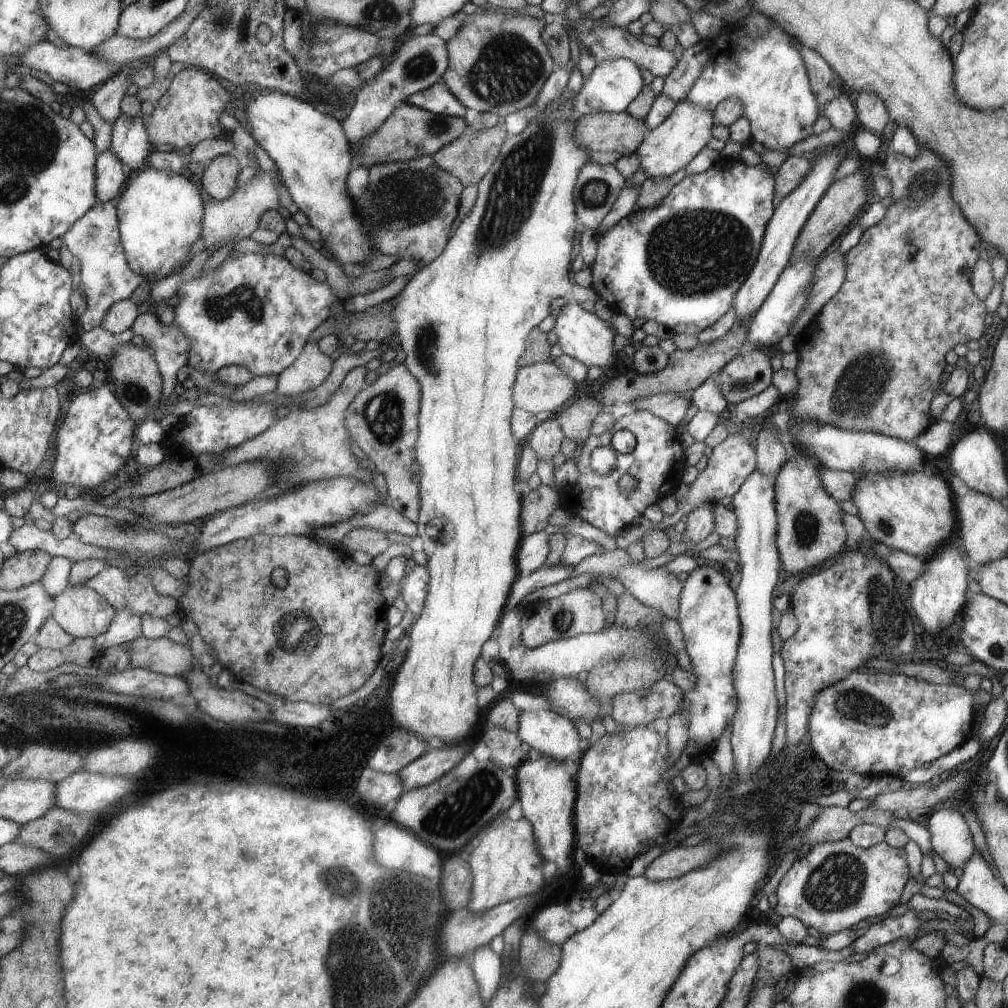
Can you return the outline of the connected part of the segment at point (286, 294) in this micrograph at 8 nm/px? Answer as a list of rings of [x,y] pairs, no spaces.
[[[247,253],[232,258],[228,256],[220,266],[204,276],[201,276],[201,271],[202,269],[195,280],[184,284],[174,294],[174,296],[178,294],[180,302],[173,308],[175,314],[173,323],[191,342],[188,366],[216,373],[225,366],[237,364],[253,371],[255,376],[278,376],[288,369],[301,356],[310,334],[318,325],[328,320],[336,301],[343,304],[346,312],[350,314],[362,313],[390,301],[411,279],[407,275],[394,277],[381,289],[365,295],[354,294],[350,298],[340,300],[328,282],[316,282],[312,278],[312,273],[304,272],[282,255]]]

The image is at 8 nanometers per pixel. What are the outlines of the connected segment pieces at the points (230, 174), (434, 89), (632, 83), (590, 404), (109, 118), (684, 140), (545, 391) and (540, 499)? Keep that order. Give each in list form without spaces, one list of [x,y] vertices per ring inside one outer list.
[[[219,155],[207,163],[202,186],[216,201],[226,200],[237,188],[237,176],[243,163],[232,155]]]
[[[436,82],[427,89],[406,96],[404,103],[439,114],[464,118],[466,107],[448,90],[443,82]]]
[[[625,58],[600,61],[574,98],[574,118],[579,119],[590,113],[624,113],[642,88],[642,72],[635,62]]]
[[[590,394],[586,398],[576,399],[566,410],[556,417],[566,439],[581,445],[592,434],[593,420],[605,410],[605,406],[597,398],[597,394]]]
[[[122,71],[118,76],[110,77],[92,91],[91,102],[101,118],[110,124],[116,120],[121,113],[120,101],[132,83],[129,72]]]
[[[688,99],[677,102],[670,116],[644,136],[644,142],[636,152],[640,159],[640,167],[652,178],[662,178],[678,172],[710,142],[710,130],[715,122],[713,111],[696,106]]]
[[[553,360],[520,367],[513,389],[516,408],[535,415],[550,412],[552,417],[574,394],[573,379]]]
[[[549,485],[526,490],[522,497],[522,526],[527,535],[544,531],[552,512],[562,506],[561,496]]]

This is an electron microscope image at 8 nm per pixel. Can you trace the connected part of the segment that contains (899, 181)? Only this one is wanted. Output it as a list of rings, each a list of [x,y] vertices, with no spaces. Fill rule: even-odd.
[[[918,144],[919,152],[915,158],[910,158],[905,156],[903,153],[896,152],[891,150],[888,152],[887,158],[884,160],[883,166],[886,170],[885,174],[889,178],[891,189],[890,196],[892,196],[892,205],[887,207],[884,218],[878,222],[878,224],[868,228],[868,230],[862,233],[860,237],[860,242],[851,248],[846,254],[843,254],[844,262],[845,262],[845,279],[842,283],[842,286],[839,288],[839,291],[820,309],[819,313],[816,313],[813,316],[812,322],[808,323],[796,336],[796,346],[795,351],[797,352],[799,361],[796,365],[796,368],[793,370],[796,378],[798,379],[798,388],[795,392],[795,397],[792,402],[789,404],[784,404],[788,413],[790,414],[790,418],[800,419],[800,420],[813,420],[814,423],[824,423],[824,424],[833,424],[834,426],[840,428],[846,428],[848,431],[862,431],[862,432],[876,432],[883,435],[888,435],[890,437],[894,437],[897,439],[902,439],[905,441],[912,441],[915,436],[922,434],[931,424],[934,422],[932,415],[930,415],[930,401],[934,398],[935,395],[941,392],[942,384],[944,382],[944,378],[942,374],[944,374],[944,367],[947,365],[945,356],[952,350],[957,344],[964,344],[970,342],[971,340],[981,340],[985,335],[988,335],[989,330],[986,328],[986,324],[984,323],[984,318],[986,318],[986,307],[983,300],[980,300],[974,294],[972,285],[970,284],[970,277],[972,269],[974,265],[980,260],[982,255],[985,255],[987,247],[985,246],[983,240],[976,234],[974,227],[967,221],[967,218],[963,215],[962,209],[959,207],[959,204],[953,199],[951,186],[953,185],[952,180],[950,180],[951,174],[951,166],[946,164],[945,159],[940,158],[940,156],[936,156],[936,152],[932,152],[932,150],[928,150],[926,146]]]

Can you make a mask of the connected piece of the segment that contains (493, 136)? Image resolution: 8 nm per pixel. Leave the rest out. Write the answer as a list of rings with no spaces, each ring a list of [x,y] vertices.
[[[498,123],[495,127],[480,129],[476,131],[468,130],[456,141],[442,147],[437,153],[433,154],[433,158],[437,166],[442,170],[448,171],[468,185],[476,185],[482,180],[485,174],[488,174],[490,167],[498,158],[501,146],[507,139],[507,130],[505,126]]]

